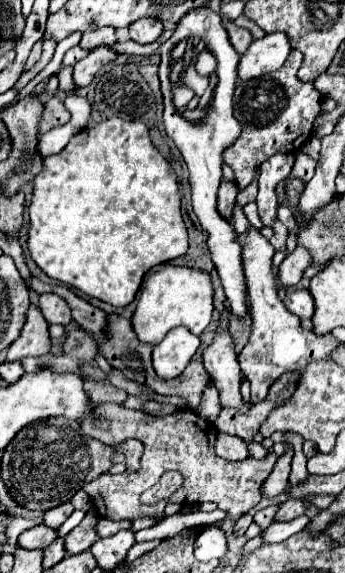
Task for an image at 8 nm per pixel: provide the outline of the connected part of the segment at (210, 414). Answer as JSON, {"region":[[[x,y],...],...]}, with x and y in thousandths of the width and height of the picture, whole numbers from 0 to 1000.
{"region":[[[606,670],[600,681],[588,684],[588,698],[583,698],[583,705],[571,709],[565,719],[571,719],[588,733],[617,736],[617,733],[635,726],[641,716],[643,710],[638,707],[635,684],[617,670]]]}

